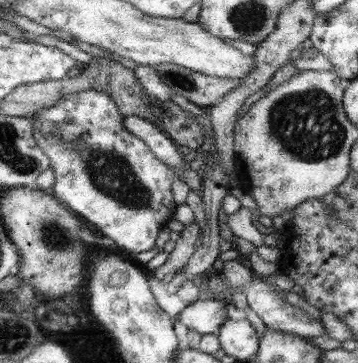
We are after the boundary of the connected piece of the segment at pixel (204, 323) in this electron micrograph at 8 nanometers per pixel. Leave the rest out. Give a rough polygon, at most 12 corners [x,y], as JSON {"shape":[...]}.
{"shape":[[211,298],[187,303],[176,318],[201,335],[217,334],[231,313]]}

